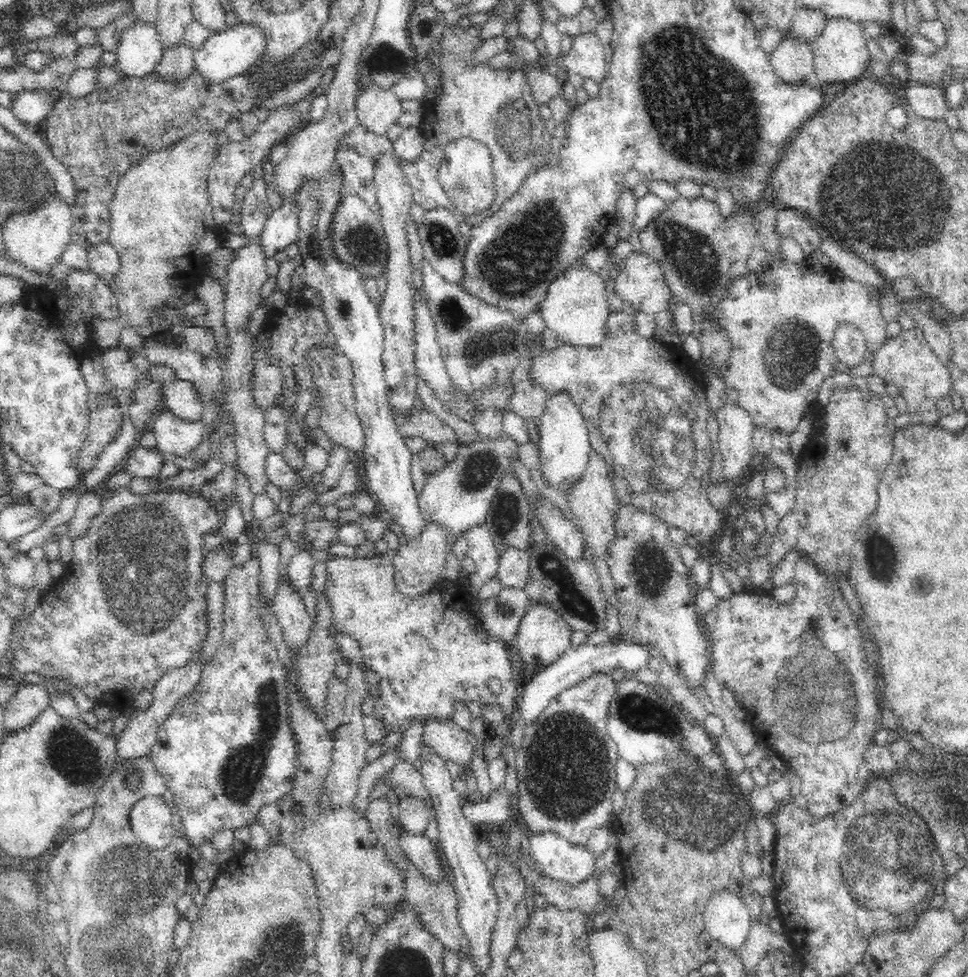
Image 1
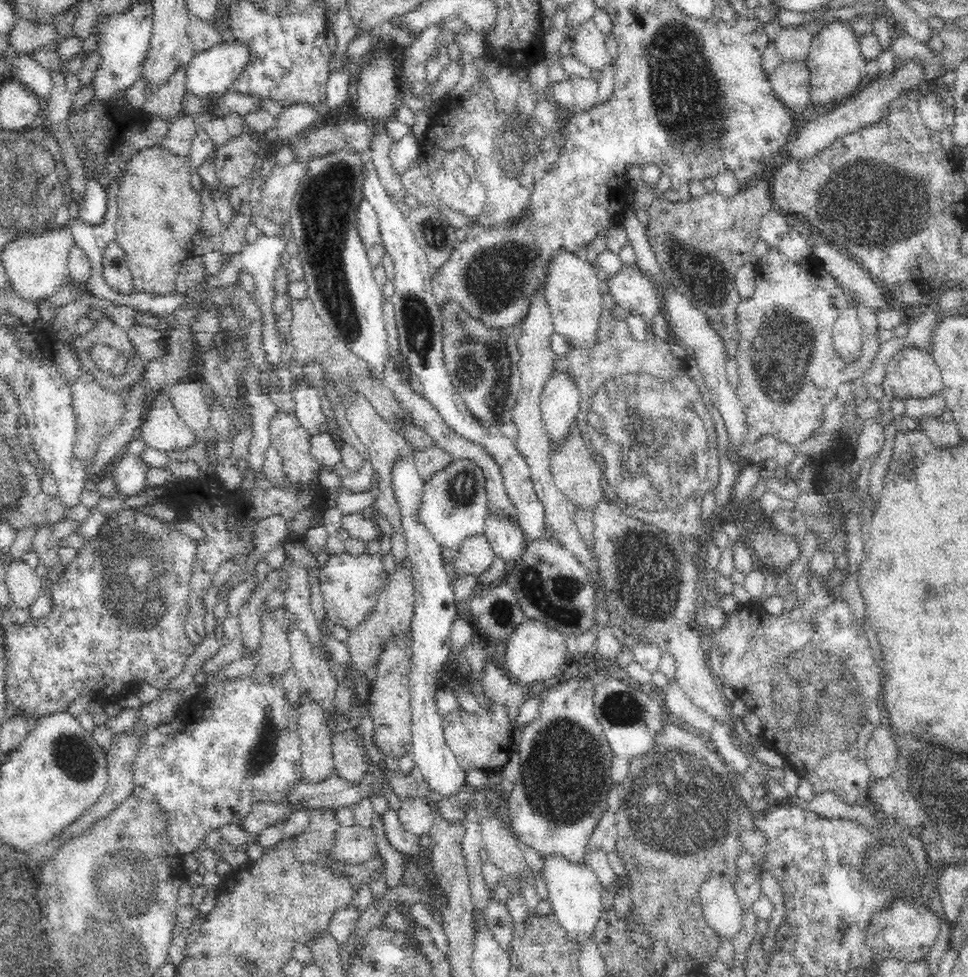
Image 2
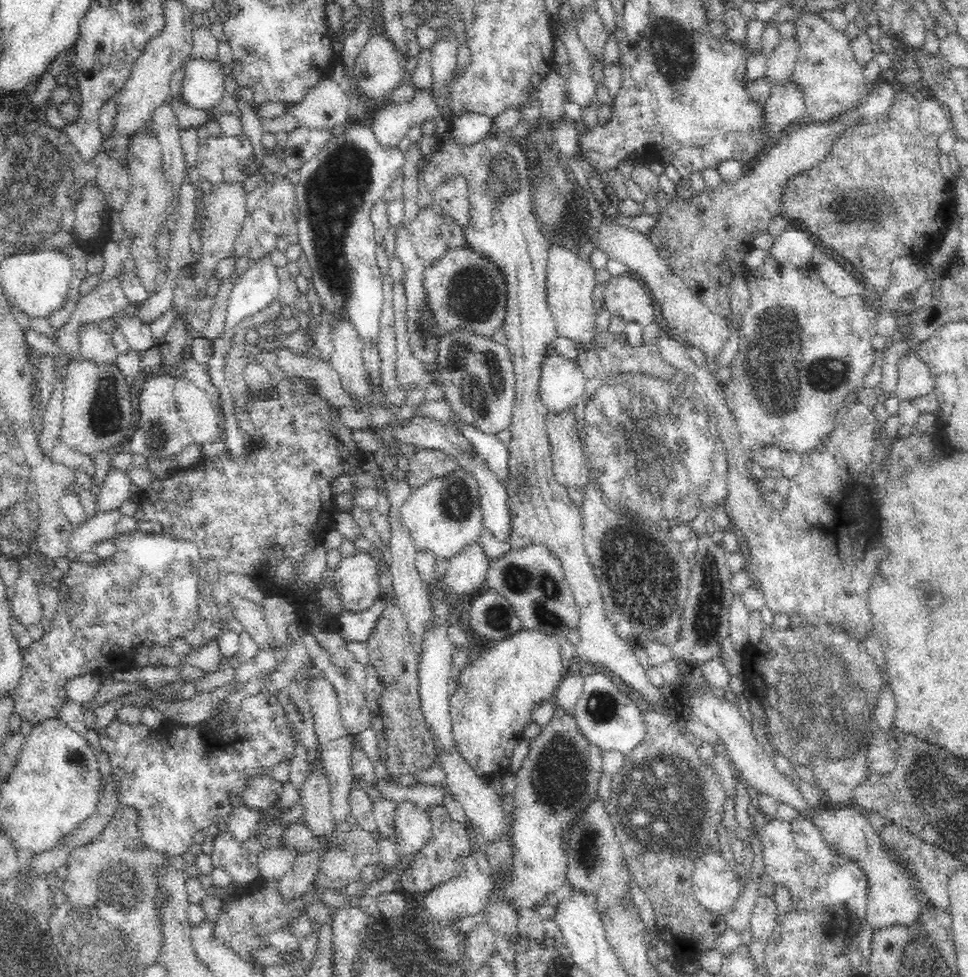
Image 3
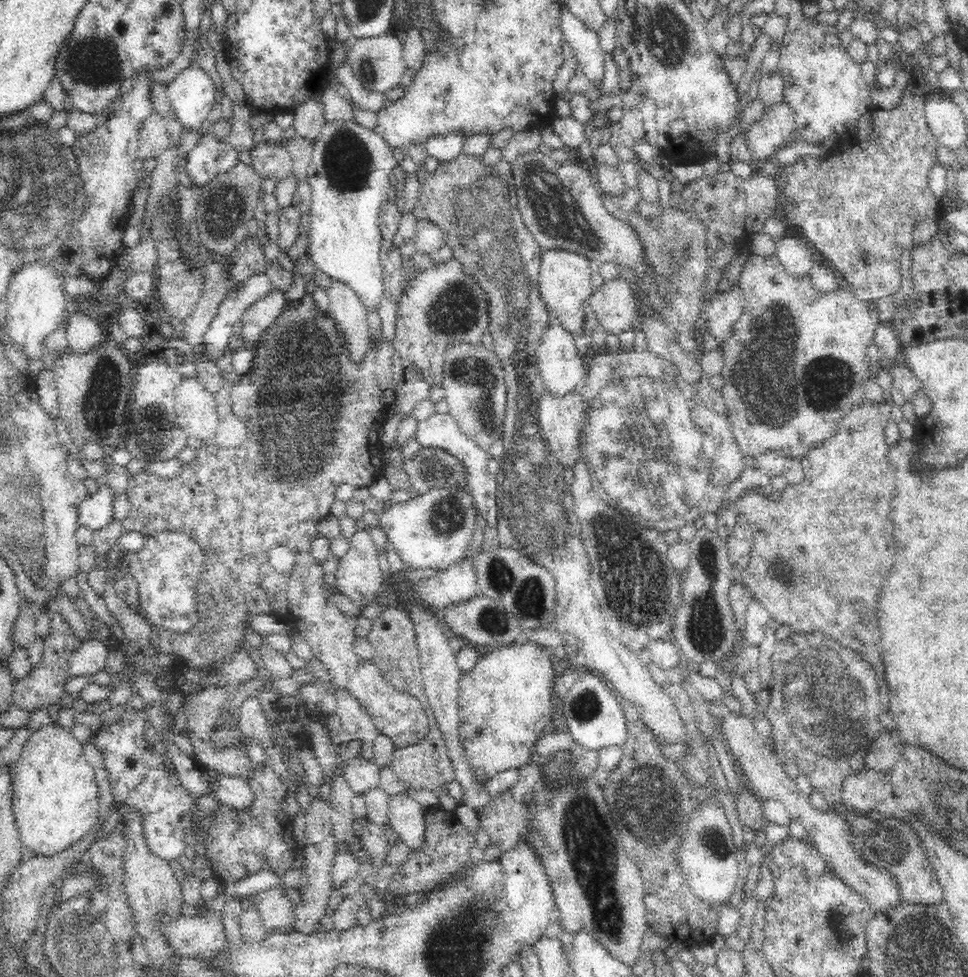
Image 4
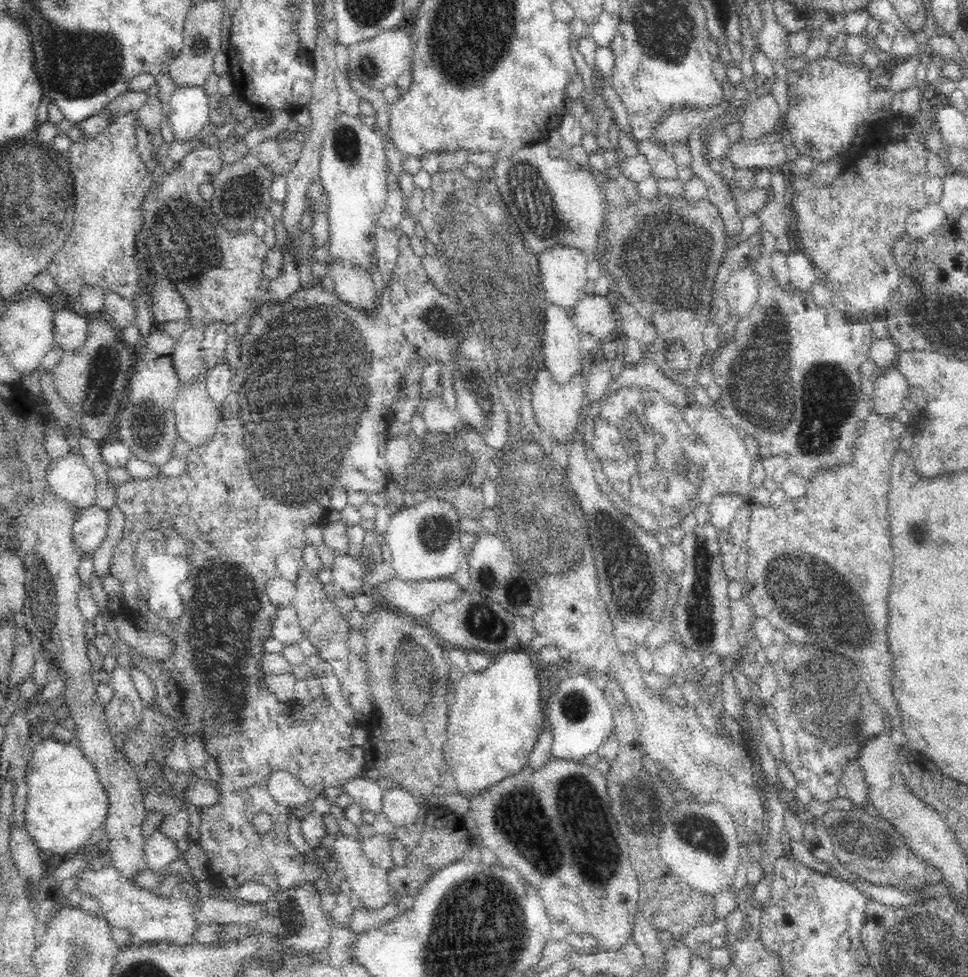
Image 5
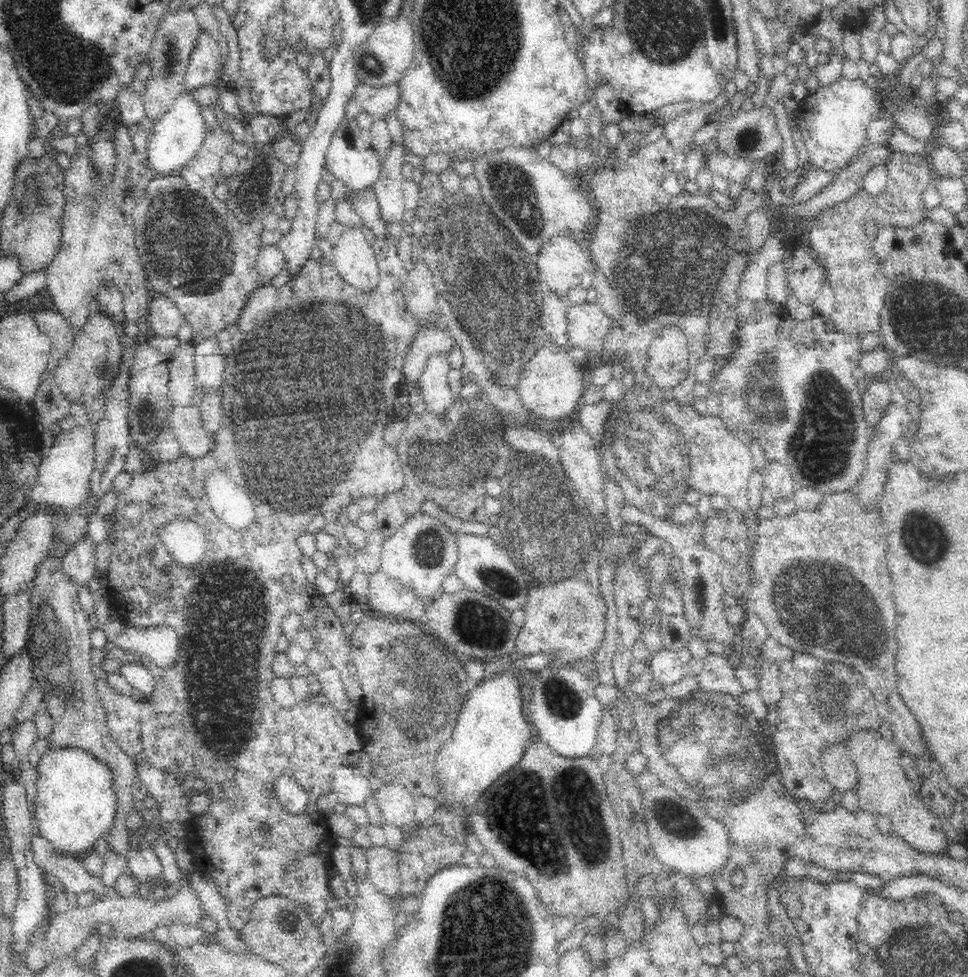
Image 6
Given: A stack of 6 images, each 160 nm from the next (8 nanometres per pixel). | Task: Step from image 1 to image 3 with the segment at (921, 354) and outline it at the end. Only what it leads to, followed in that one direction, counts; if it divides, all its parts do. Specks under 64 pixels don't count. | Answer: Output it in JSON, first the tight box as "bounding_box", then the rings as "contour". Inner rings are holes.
{"bounding_box":[893,350,934,401],"contour":[[[914,350],[899,358],[897,362],[898,384],[893,391],[894,397],[902,401],[912,401],[927,396],[934,390],[934,377],[928,367],[920,362]]]}

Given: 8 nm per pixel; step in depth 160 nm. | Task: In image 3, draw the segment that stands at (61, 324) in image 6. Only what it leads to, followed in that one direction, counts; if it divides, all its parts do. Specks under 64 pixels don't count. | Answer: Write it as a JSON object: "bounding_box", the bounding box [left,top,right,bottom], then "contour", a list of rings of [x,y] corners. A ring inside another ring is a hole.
{"bounding_box":[78,323,119,363],"contour":[[[81,323],[78,336],[80,341],[79,359],[91,360],[98,363],[116,363],[119,353],[112,343],[111,334],[102,332],[95,323]]]}

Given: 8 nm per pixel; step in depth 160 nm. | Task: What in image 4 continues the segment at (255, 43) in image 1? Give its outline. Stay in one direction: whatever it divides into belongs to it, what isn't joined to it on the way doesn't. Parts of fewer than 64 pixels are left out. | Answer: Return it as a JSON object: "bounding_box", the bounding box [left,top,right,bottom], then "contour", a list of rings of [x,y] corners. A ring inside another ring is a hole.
{"bounding_box":[167,66,217,130],"contour":[[[198,66],[179,72],[167,87],[167,99],[184,130],[199,130],[206,123],[217,102],[215,86],[210,76]]]}

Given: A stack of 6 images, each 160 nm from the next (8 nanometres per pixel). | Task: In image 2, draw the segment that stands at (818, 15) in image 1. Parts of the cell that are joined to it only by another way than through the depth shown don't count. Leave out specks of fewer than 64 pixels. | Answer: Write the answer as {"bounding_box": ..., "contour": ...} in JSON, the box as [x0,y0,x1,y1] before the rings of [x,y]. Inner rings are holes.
{"bounding_box":[772,25,812,63],"contour":[[[804,25],[778,29],[772,41],[781,63],[805,62],[811,47],[812,37]]]}

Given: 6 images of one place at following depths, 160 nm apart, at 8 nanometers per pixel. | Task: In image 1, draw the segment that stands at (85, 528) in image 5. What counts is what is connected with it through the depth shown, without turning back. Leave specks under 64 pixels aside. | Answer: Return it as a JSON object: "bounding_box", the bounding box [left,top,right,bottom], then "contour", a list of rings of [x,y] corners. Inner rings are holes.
{"bounding_box":[123,444,166,479],"contour":[[[136,444],[129,449],[123,470],[126,470],[133,479],[157,479],[164,462],[166,461],[162,453],[156,448],[148,449]]]}

